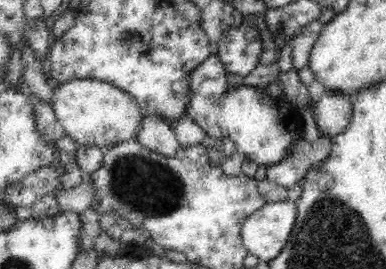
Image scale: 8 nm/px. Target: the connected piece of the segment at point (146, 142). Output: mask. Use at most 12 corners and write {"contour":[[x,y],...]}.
{"contour":[[145,116],[135,137],[143,147],[175,157],[181,146],[169,122]]}

